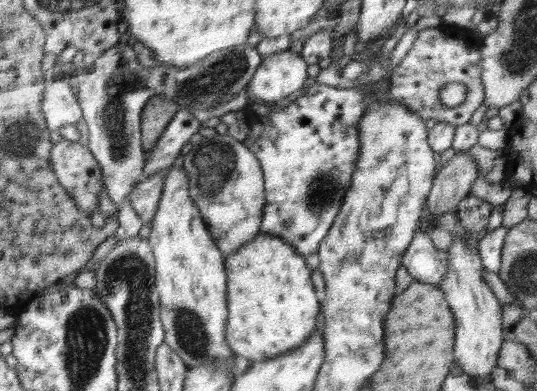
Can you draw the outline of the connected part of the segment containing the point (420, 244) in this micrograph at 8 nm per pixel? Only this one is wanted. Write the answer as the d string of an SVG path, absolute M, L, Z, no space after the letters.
M417 228L402 256L402 266L415 280L437 285L447 269L447 252L437 250L430 233Z

